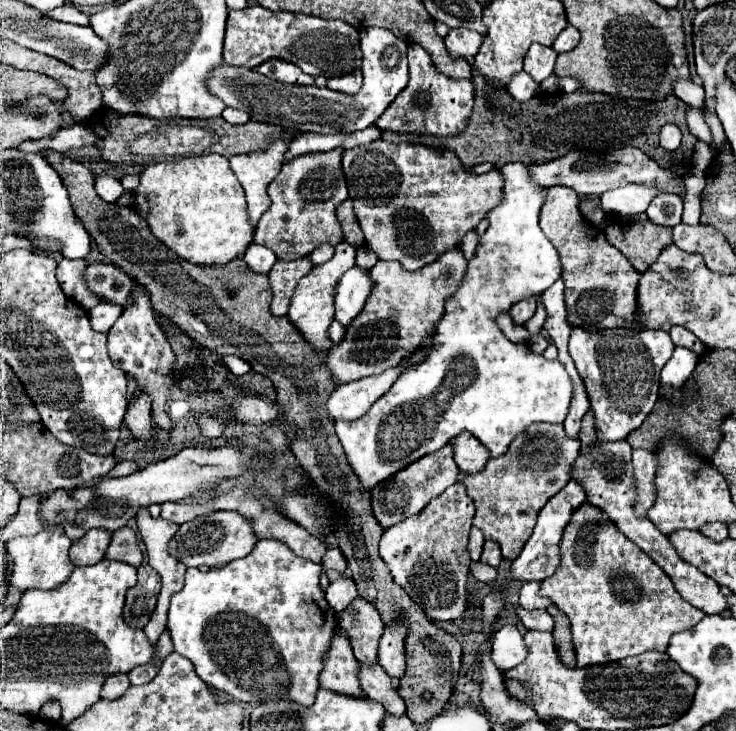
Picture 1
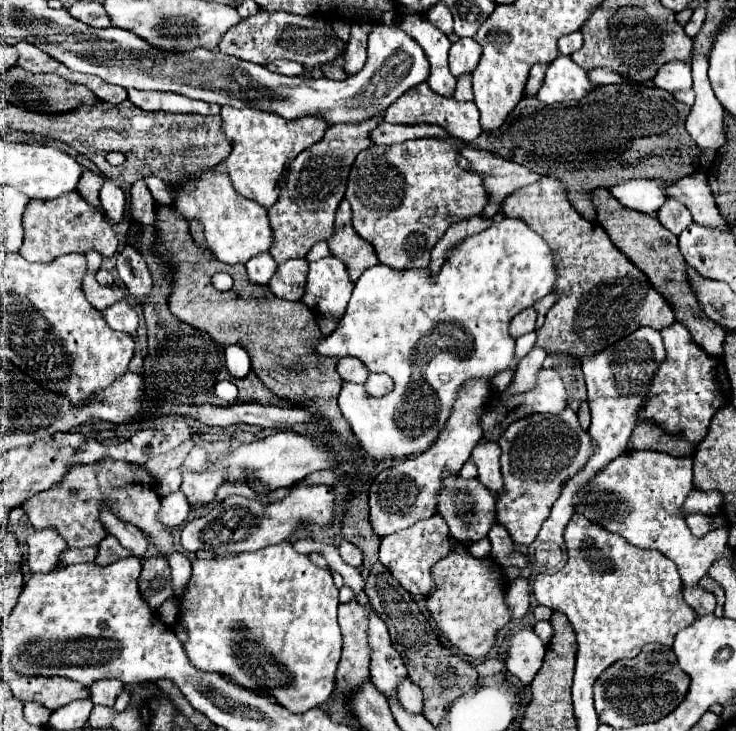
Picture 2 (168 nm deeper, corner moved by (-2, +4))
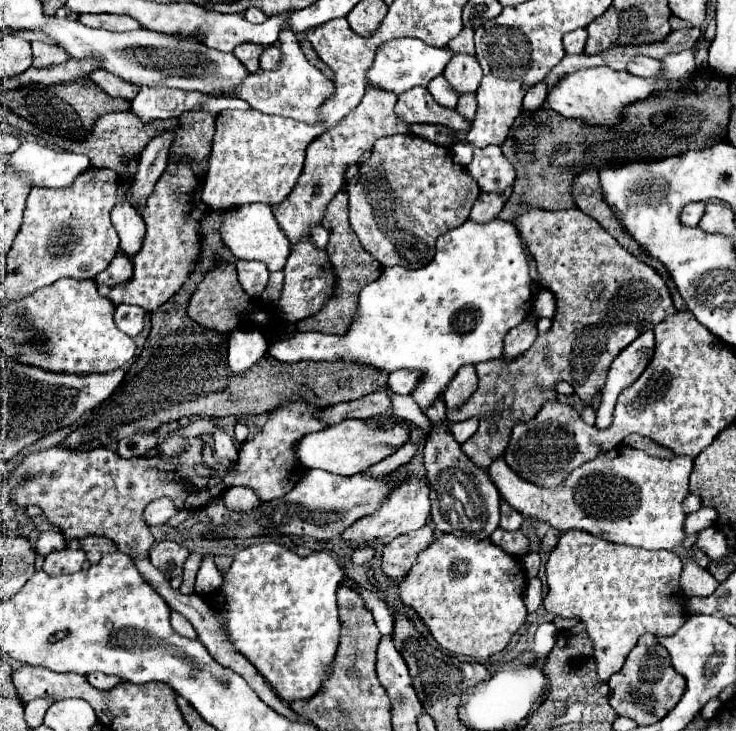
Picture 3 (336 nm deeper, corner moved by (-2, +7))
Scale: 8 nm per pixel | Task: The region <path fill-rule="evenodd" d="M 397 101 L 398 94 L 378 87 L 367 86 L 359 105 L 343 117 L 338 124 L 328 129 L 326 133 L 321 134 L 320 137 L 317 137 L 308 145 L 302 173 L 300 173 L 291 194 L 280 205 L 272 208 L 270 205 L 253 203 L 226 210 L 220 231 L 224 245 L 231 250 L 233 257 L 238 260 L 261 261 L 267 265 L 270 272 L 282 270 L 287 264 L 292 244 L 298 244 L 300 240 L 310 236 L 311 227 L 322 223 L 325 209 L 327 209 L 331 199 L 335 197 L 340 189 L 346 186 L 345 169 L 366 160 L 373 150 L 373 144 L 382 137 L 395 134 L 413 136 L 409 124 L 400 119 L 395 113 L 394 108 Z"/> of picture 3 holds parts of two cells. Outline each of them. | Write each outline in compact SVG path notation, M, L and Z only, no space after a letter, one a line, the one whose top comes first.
M367 86L359 105L308 145L302 173L295 187L280 205L273 208L275 220L291 244L298 244L300 240L310 236L311 227L322 223L327 205L346 186L345 169L366 160L378 139L395 134L413 136L409 124L395 113L397 101L398 94Z
M253 203L229 208L224 213L224 222L220 231L224 245L231 250L235 259L261 261L267 265L270 272L282 270L287 264L292 244L280 229L270 205Z

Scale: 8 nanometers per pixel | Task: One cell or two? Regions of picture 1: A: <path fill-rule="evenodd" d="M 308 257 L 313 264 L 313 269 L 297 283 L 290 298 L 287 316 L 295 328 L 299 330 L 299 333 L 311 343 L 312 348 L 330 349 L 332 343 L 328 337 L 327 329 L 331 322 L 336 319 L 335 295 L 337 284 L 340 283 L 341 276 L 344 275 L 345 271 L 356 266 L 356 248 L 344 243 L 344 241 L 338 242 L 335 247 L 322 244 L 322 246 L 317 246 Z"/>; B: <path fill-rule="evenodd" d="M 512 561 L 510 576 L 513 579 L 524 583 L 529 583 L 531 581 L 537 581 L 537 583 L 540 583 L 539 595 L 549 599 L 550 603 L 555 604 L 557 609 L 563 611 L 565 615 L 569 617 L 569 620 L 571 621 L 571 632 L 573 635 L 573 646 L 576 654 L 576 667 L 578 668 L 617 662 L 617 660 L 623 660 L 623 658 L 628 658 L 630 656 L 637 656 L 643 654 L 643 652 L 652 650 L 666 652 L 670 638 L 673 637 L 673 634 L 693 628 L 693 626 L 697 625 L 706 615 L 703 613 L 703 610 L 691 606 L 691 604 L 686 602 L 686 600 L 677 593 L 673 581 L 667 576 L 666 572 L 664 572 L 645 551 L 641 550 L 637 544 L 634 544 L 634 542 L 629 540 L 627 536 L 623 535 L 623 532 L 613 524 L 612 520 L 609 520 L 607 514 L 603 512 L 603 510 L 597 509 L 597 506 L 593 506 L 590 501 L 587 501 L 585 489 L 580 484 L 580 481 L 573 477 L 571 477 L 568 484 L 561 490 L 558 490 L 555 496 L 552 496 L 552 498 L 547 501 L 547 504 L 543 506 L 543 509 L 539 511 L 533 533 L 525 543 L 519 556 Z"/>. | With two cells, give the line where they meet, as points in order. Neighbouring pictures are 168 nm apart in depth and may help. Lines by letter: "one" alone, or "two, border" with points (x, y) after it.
A: two, border (334, 247), (333, 254), (329, 259), (323, 263), (313, 265)
B: two, border (586, 501), (570, 516), (564, 527), (559, 542), (560, 558), (558, 568), (540, 583)

